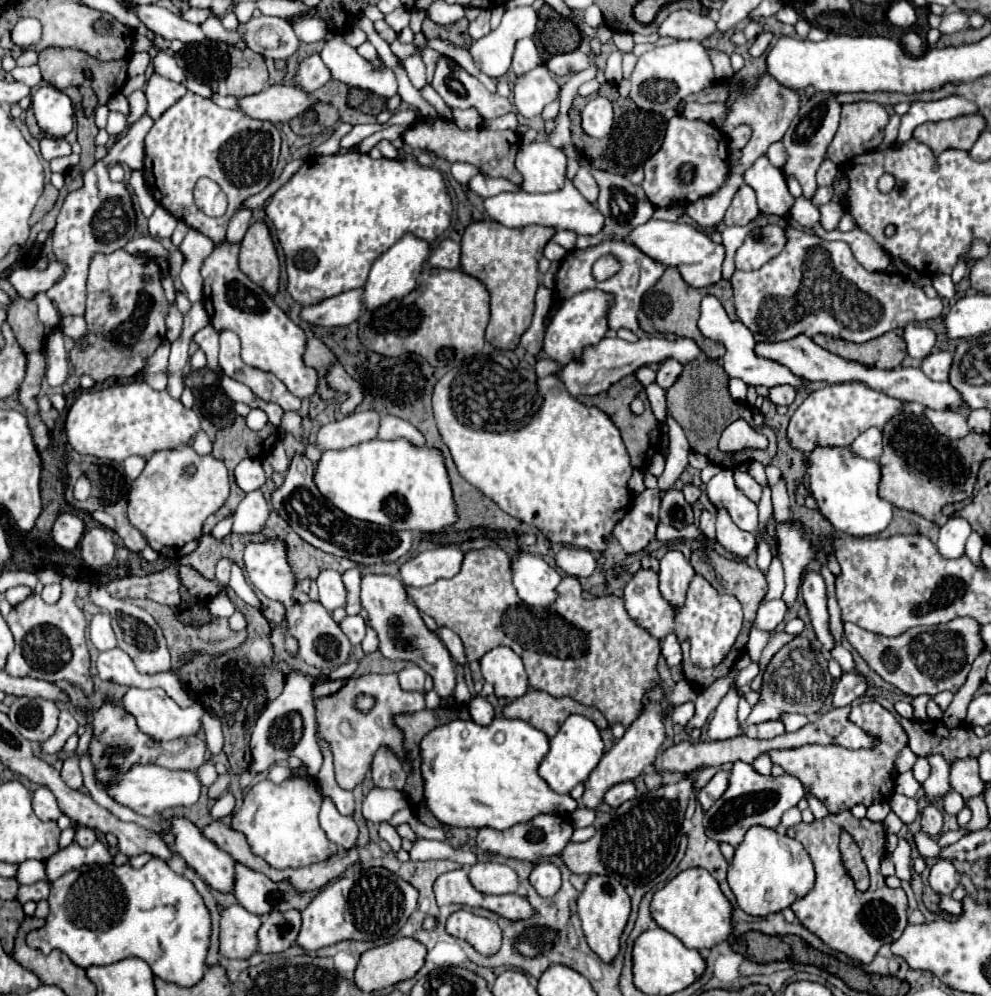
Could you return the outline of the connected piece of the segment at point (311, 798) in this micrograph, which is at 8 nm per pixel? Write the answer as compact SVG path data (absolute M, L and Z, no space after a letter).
M289 777L279 785L265 779L247 791L241 809L231 817L231 829L243 833L251 851L275 869L319 863L337 853L337 845L327 839L317 819L321 799L317 783L311 777Z

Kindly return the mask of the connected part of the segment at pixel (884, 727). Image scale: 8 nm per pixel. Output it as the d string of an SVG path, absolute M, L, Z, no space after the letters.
M861 703L851 709L849 719L867 731L867 735L877 739L877 745L871 749L845 749L839 745L803 745L797 749L777 749L769 751L767 755L775 765L781 765L785 773L797 777L803 787L815 795L831 813L847 811L849 807L863 803L865 807L881 801L881 787L883 787L883 801L887 801L893 793L897 771L893 767L897 753L907 745L907 735L895 721L895 717L883 709L879 703Z

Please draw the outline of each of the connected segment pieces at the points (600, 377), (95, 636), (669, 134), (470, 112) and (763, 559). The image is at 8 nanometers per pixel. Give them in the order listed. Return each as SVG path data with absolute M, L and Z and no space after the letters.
M617 337L615 339L601 339L595 347L587 347L587 351L583 351L581 361L567 363L567 367L563 367L559 379L565 383L567 391L573 397L597 395L601 391L607 391L607 387L611 387L619 379L631 375L635 369L639 369L643 365L661 365L667 359L675 359L685 365L685 363L697 359L699 355L701 355L701 349L697 347L697 343L693 339L687 339L687 337L677 337L675 341L657 339L657 337L643 337L635 343L627 343Z
M107 613L93 615L89 625L89 637L99 651L107 651L115 647L115 633L111 629L111 617Z
M673 117L667 123L661 149L645 163L645 195L655 207L689 205L719 191L729 177L727 137L705 121Z
M453 109L453 121L459 129L477 129L483 123L475 109Z
M757 535L757 549L755 549L755 555L757 555L757 567L767 573L769 563L771 563L771 547L769 547L767 539L761 537L761 535Z

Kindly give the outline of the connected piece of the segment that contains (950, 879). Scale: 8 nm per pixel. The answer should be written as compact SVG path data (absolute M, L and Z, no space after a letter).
M937 859L929 873L929 885L937 895L951 895L955 885L959 883L959 873L955 871L953 863L947 859Z

